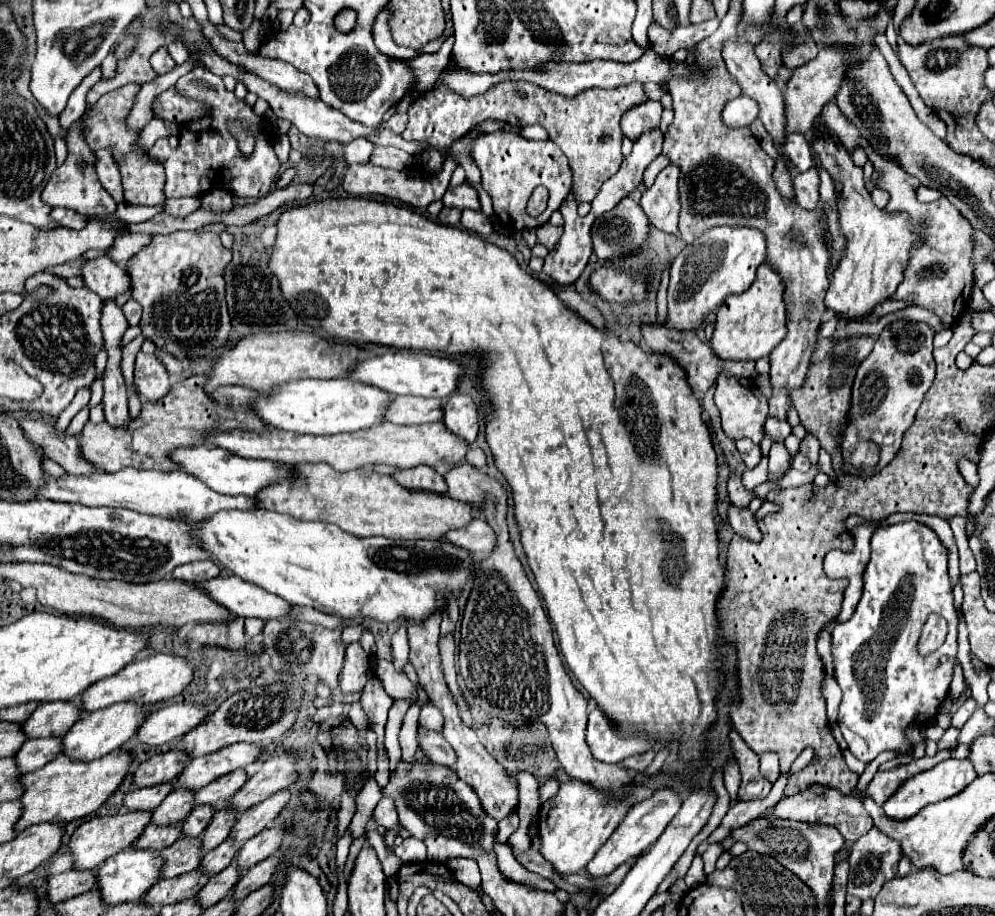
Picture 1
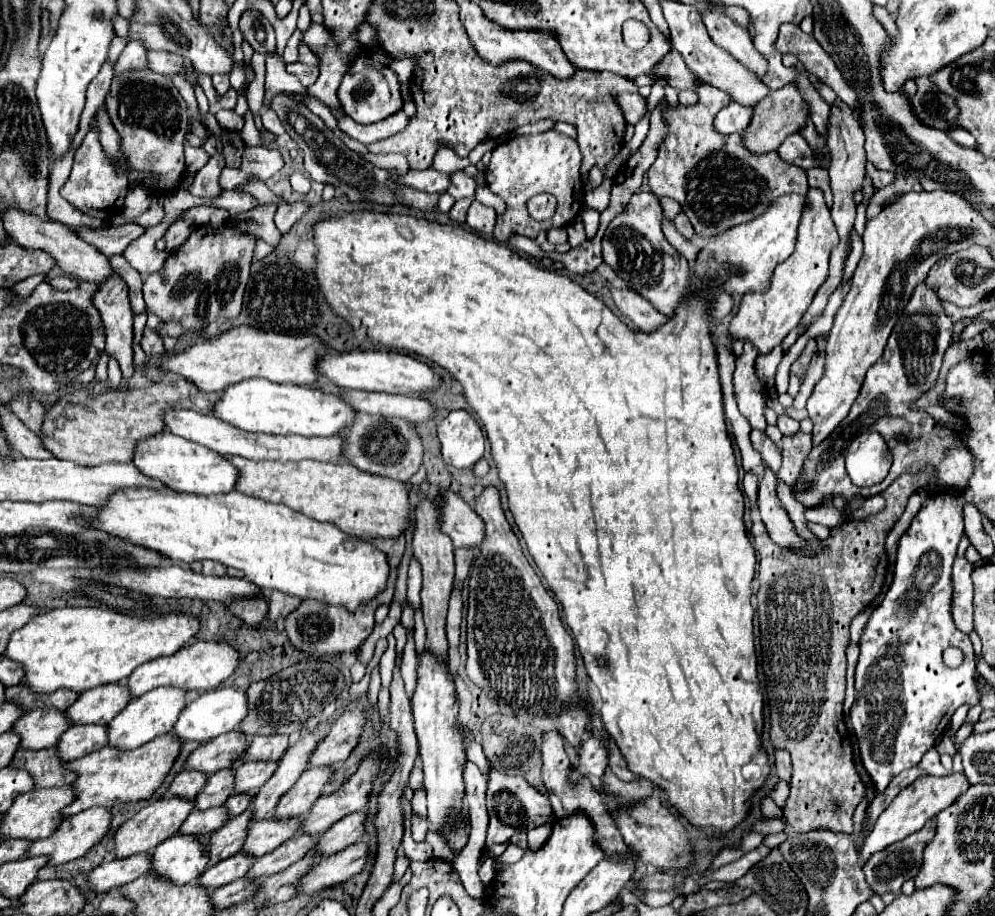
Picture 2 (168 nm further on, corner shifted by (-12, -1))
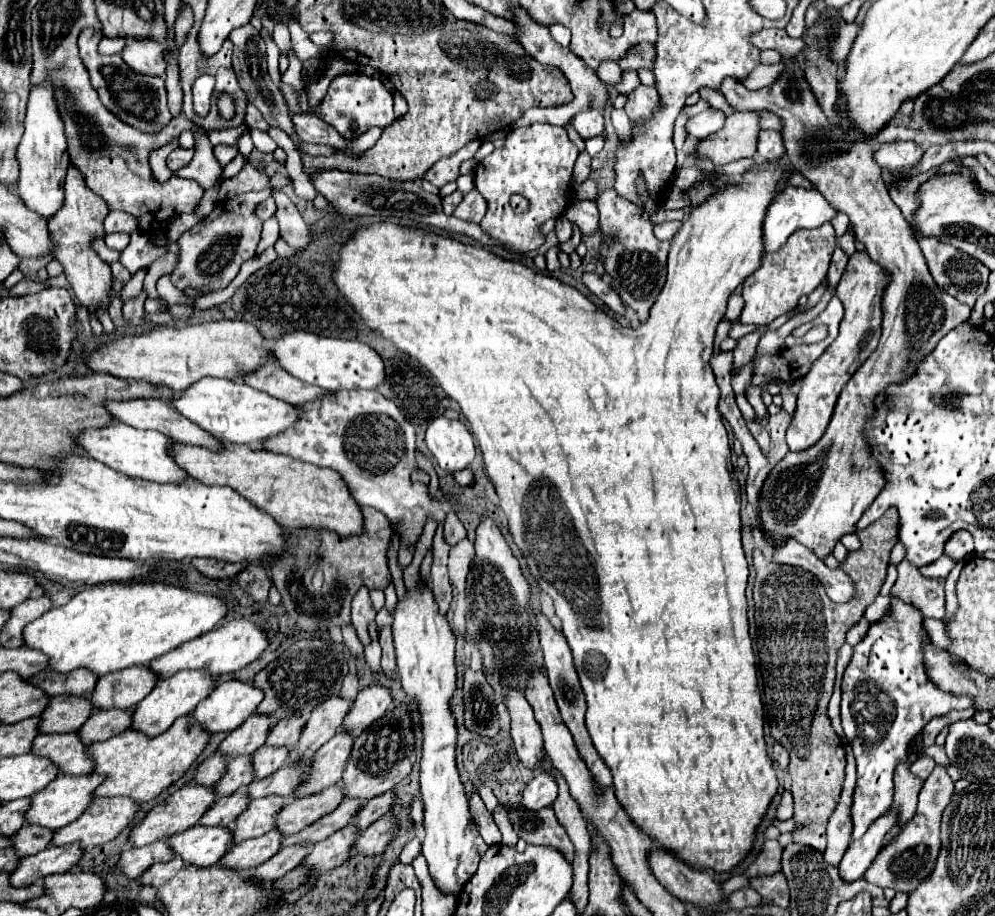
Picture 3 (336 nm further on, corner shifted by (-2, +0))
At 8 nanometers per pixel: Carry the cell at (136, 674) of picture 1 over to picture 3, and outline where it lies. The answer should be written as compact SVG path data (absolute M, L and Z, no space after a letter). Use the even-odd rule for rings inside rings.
M234 619L234 621L224 621L218 629L208 631L204 637L196 637L196 641L188 641L180 645L180 649L172 649L172 653L158 657L156 661L150 663L150 667L160 677L170 677L182 669L208 669L212 675L226 675L256 661L268 649L268 645L270 641L262 625L246 619Z

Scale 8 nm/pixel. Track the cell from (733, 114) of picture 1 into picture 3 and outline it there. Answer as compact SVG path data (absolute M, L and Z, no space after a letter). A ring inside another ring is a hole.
M710 107L688 119L686 133L692 139L702 139L702 137L716 133L716 129L720 129L720 125L724 125L724 121L726 121L726 115L722 111L716 111Z

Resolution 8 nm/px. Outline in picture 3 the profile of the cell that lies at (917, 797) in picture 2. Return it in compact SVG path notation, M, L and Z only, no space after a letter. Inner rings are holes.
M890 811L886 817L880 817L880 821L874 821L872 829L868 829L868 833L860 841L850 843L838 867L838 873L844 881L856 881L864 877L866 869L872 865L872 861L880 853L880 841L884 839L884 833L888 833L888 829L894 823L896 823L896 815Z

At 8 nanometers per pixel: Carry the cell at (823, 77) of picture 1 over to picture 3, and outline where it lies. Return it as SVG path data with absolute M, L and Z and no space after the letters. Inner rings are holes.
M736 111L726 119L720 131L704 137L696 145L696 155L700 161L710 161L714 165L754 157L758 131L758 113Z

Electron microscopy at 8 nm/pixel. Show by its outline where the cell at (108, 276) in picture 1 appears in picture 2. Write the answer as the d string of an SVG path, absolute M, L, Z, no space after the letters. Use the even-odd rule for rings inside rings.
M8 210L2 214L4 220L4 230L22 246L26 248L40 248L46 250L54 256L56 264L66 272L72 274L84 282L94 282L94 284L102 284L106 282L114 270L110 266L110 258L104 256L102 252L98 252L94 246L82 242L74 232L70 232L66 226L62 226L60 222L54 222L50 218L34 218L28 214L22 214L18 210Z

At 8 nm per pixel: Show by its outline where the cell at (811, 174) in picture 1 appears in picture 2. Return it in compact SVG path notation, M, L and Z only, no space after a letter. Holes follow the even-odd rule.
M810 188L806 196L808 204L802 212L796 248L790 258L776 266L772 274L772 286L768 292L758 294L750 292L742 298L732 322L730 334L738 340L752 342L760 354L768 354L774 346L780 346L782 340L800 324L800 318L812 304L816 290L822 286L828 274L828 258L832 246L838 244L838 232L830 218L830 208L824 202L824 192L820 188Z

